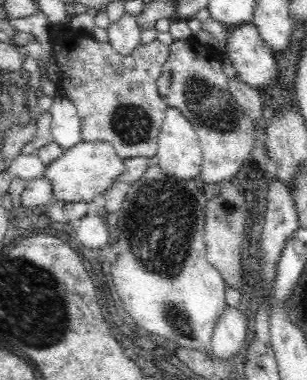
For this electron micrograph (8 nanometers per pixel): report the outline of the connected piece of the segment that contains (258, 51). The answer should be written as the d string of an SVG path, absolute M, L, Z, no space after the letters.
M254 22L240 24L234 28L226 28L223 24L222 26L228 32L223 54L232 63L235 71L237 71L237 77L244 81L244 84L252 86L252 88L259 91L274 83L274 79L276 79L274 51L261 39L261 35Z

